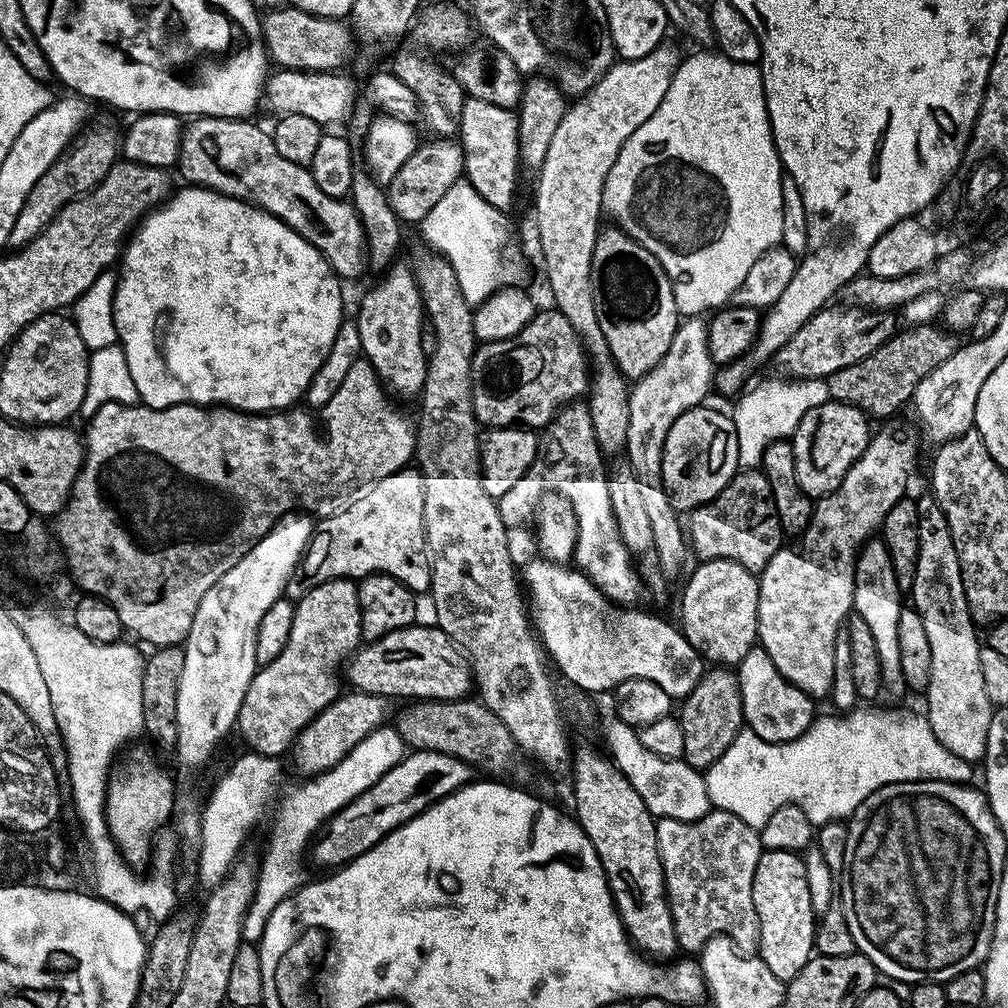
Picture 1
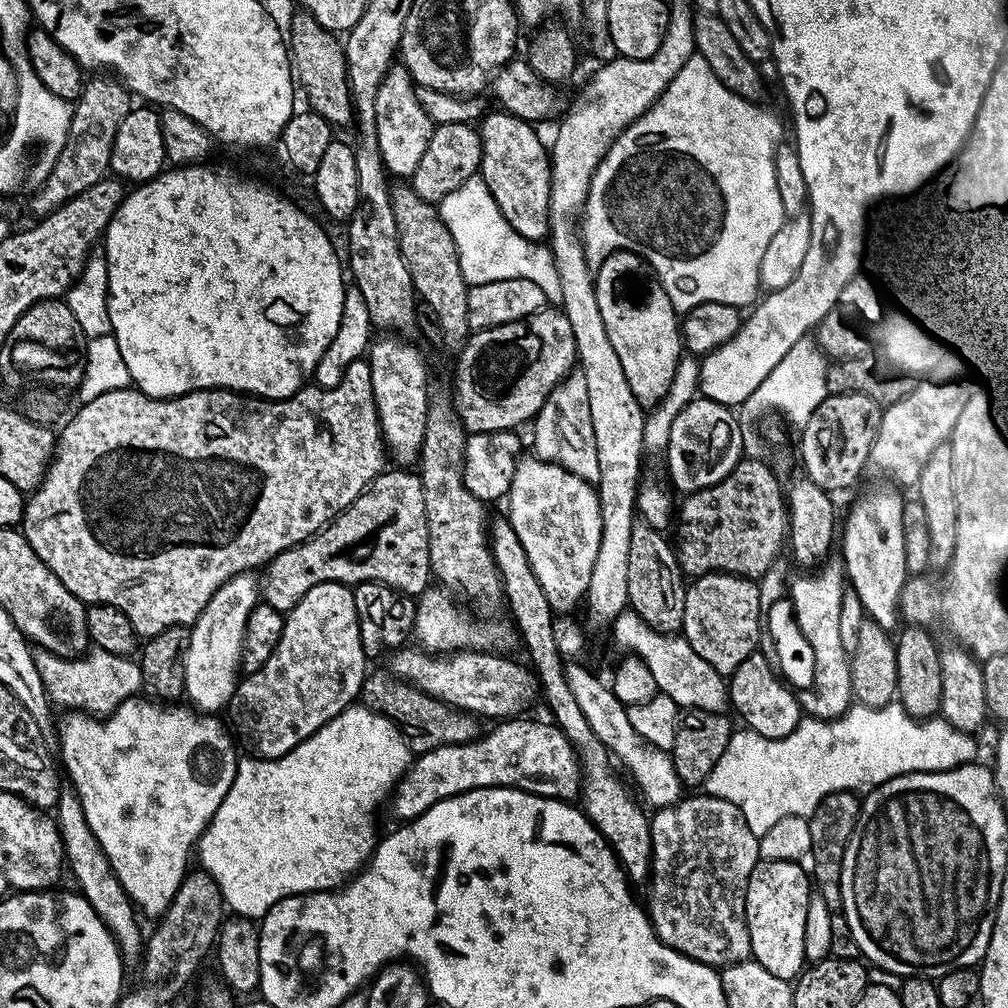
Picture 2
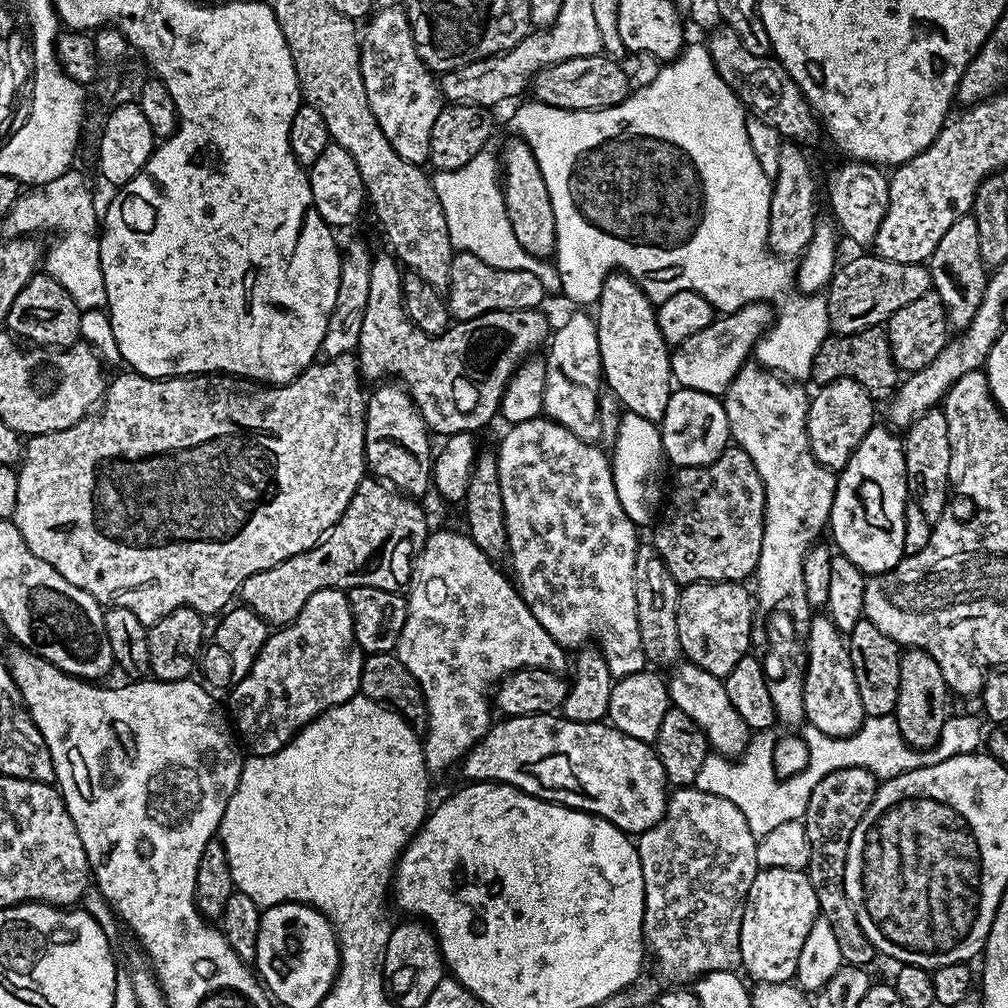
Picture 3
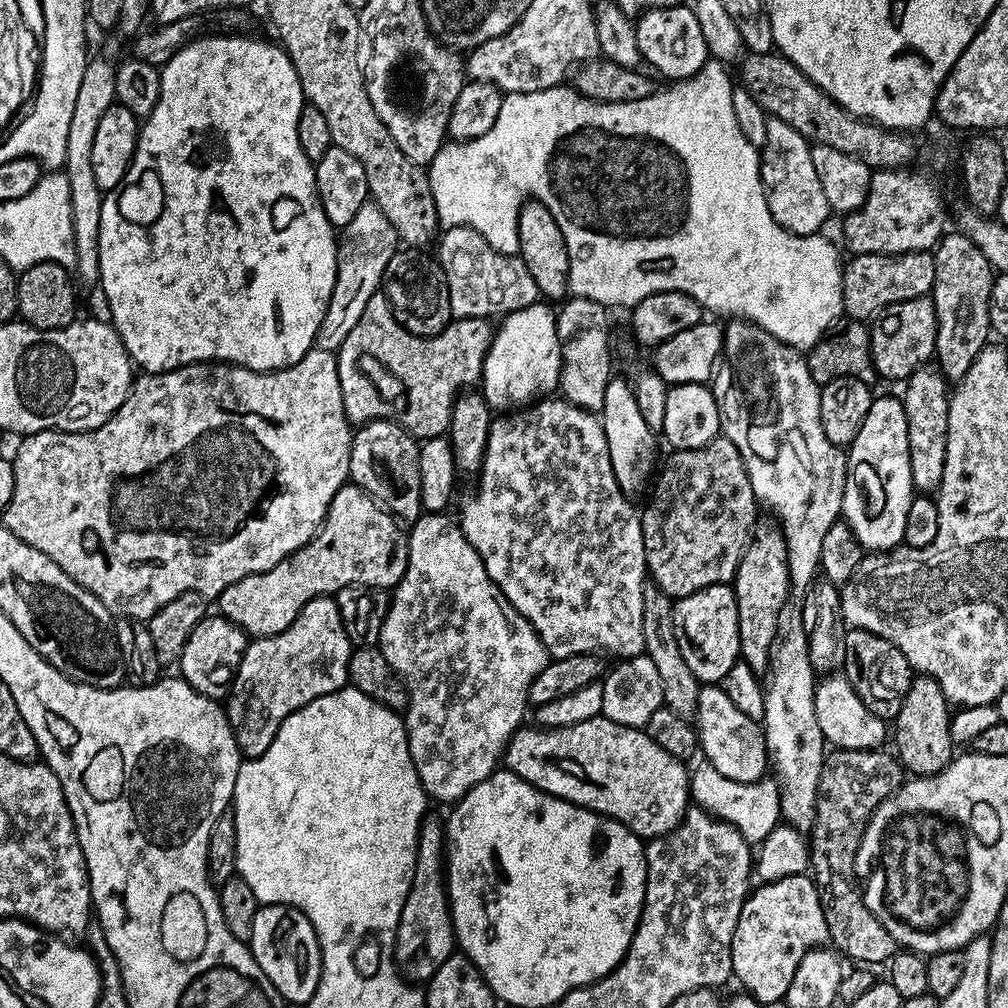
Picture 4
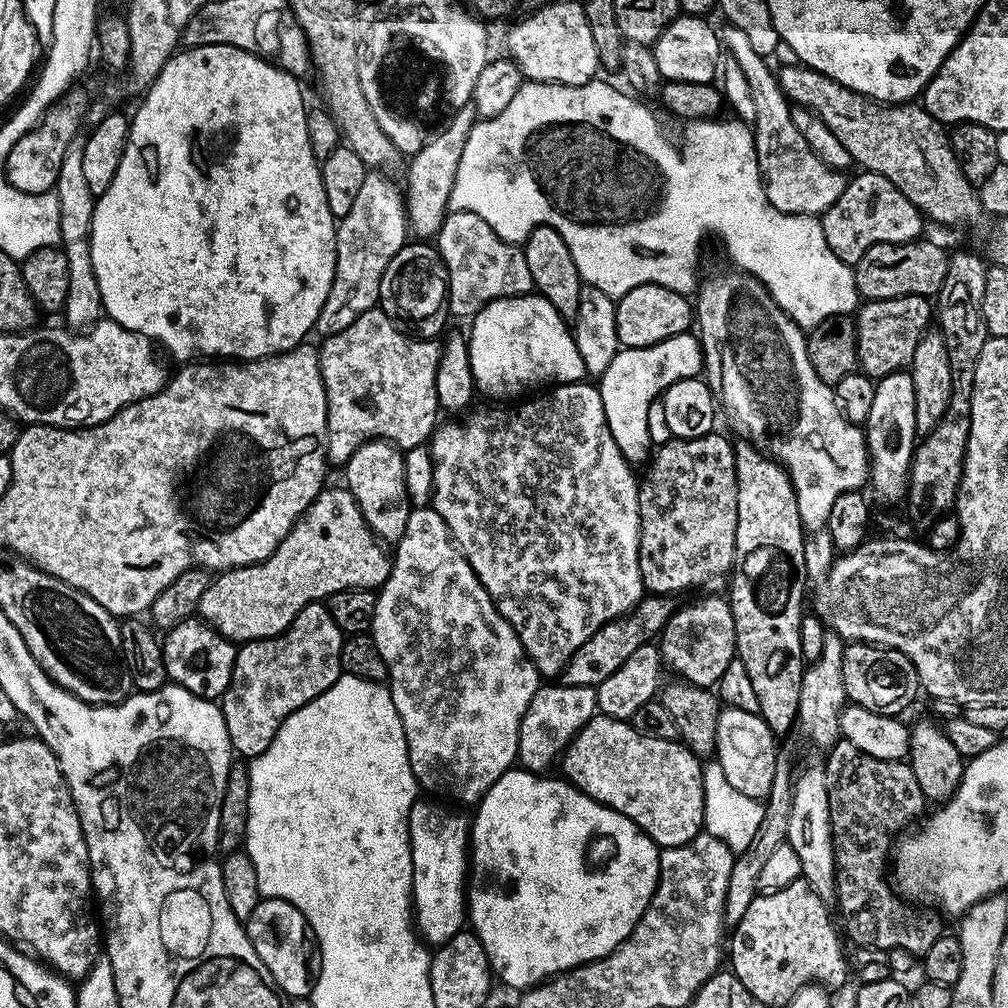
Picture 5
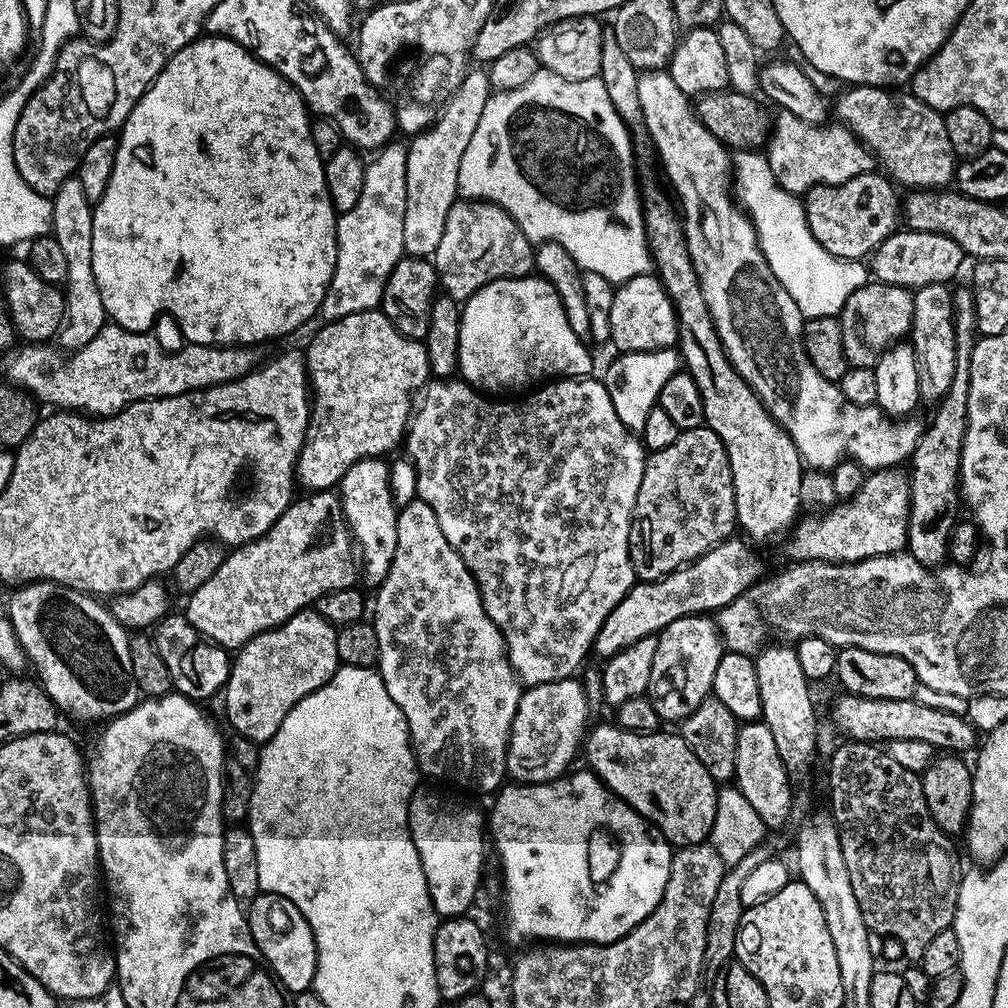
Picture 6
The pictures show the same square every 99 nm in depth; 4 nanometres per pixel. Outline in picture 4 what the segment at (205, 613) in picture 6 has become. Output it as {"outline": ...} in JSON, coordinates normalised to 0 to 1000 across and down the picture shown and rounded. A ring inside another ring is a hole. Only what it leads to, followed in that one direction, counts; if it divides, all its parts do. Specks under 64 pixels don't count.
{"outline":[[[341,480],[335,490],[331,490],[325,503],[325,513],[321,515],[310,536],[301,540],[296,547],[289,548],[283,556],[276,558],[276,562],[263,567],[253,567],[224,581],[224,585],[220,585],[216,592],[217,610],[235,619],[247,632],[271,631],[284,625],[284,621],[288,621],[288,617],[296,613],[300,601],[316,591],[329,591],[348,579],[362,579],[365,583],[382,585],[392,584],[400,573],[401,566],[405,564],[405,534],[399,528],[397,532],[396,523],[398,524],[398,521],[393,513],[384,504],[377,503],[354,480]]]}

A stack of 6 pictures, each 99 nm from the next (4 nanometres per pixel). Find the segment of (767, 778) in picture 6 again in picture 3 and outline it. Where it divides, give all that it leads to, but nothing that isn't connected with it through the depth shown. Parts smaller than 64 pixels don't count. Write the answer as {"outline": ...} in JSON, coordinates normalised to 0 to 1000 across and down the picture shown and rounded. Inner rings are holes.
{"outline":[[[676,657],[670,660],[671,667],[662,676],[663,689],[670,701],[677,703],[685,713],[700,728],[703,739],[713,749],[733,752],[738,748],[738,741],[744,733],[742,717],[728,704],[728,696],[724,696],[724,688],[720,688],[720,681],[715,672],[696,665],[690,659]]]}

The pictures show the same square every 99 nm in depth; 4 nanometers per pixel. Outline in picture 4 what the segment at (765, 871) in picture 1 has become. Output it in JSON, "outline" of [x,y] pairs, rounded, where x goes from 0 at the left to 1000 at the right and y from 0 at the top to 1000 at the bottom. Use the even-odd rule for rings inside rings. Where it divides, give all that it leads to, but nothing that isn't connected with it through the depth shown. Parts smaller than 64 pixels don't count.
{"outline":[[[805,868],[785,869],[769,873],[763,877],[755,876],[754,882],[747,884],[738,894],[732,919],[726,932],[726,967],[741,987],[754,993],[755,997],[770,996],[779,991],[784,982],[784,974],[788,974],[788,962],[792,962],[792,954],[805,940],[814,939],[821,933],[819,911],[815,907],[815,899],[812,891],[810,874]]]}

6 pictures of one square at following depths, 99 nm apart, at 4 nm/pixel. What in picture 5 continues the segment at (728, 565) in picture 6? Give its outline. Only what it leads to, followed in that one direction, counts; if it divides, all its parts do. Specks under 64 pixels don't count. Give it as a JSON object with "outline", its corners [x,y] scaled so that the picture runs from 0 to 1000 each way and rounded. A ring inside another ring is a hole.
{"outline":[[[643,589],[626,607],[597,620],[590,629],[581,633],[581,637],[573,641],[573,645],[569,645],[569,649],[565,649],[555,669],[555,678],[562,681],[590,681],[601,677],[601,673],[605,673],[605,669],[609,669],[609,665],[613,665],[613,661],[617,661],[617,657],[621,657],[621,653],[625,653],[633,641],[644,638],[648,632],[658,627],[669,606],[667,597],[662,591]]]}

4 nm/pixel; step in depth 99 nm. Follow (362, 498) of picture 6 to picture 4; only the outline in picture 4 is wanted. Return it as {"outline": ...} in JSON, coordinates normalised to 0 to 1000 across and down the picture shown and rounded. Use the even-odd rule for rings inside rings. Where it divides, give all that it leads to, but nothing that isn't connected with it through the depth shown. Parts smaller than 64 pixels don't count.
{"outline":[[[369,417],[352,426],[347,446],[348,479],[354,480],[361,489],[379,504],[384,504],[394,517],[411,518],[419,511],[419,470],[417,469],[417,440],[408,433],[400,420],[393,417]]]}

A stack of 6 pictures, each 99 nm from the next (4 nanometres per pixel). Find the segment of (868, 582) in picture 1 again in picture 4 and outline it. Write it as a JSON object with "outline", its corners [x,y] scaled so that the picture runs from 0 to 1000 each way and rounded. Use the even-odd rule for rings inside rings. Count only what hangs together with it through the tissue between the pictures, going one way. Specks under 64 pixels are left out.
{"outline":[[[870,392],[865,398],[855,423],[845,436],[839,448],[841,469],[837,479],[836,519],[841,521],[854,544],[865,550],[876,550],[897,540],[899,510],[907,491],[905,471],[903,470],[903,450],[901,449],[901,432],[899,431],[899,407],[896,396]]]}

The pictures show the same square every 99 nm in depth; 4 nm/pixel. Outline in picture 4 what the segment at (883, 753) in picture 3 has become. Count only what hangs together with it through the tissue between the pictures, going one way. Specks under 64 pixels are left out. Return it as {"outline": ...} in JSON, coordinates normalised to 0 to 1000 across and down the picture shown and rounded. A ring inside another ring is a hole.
{"outline":[[[694,756],[685,766],[685,790],[693,801],[699,802],[713,813],[727,817],[744,839],[753,838],[760,827],[764,827],[764,823],[768,823],[776,813],[774,784],[771,775],[766,772],[751,774],[749,778],[737,778],[724,772],[716,772],[716,768],[712,768],[706,758]]]}

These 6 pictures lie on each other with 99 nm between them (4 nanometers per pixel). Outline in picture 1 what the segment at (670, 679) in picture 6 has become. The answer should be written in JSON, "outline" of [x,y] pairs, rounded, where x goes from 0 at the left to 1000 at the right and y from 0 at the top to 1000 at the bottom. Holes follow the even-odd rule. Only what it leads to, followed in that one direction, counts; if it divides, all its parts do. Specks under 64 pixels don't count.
{"outline":[[[699,556],[691,561],[675,591],[673,622],[699,656],[710,661],[732,661],[752,639],[751,568],[727,556]]]}

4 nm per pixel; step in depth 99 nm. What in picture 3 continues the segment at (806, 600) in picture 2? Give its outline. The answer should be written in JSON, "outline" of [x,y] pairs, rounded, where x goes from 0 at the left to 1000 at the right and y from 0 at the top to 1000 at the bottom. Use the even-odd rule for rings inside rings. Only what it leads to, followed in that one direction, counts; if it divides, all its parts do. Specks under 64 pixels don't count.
{"outline":[[[807,610],[803,627],[802,664],[797,664],[798,708],[805,721],[815,724],[820,730],[842,730],[853,723],[858,713],[855,692],[851,692],[851,681],[847,677],[847,665],[843,661],[838,632],[820,610]]]}

